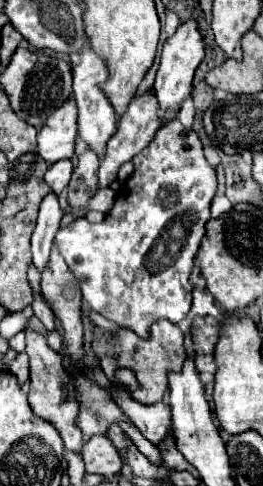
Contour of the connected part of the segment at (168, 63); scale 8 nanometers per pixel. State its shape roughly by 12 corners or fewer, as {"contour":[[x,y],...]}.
{"contour":[[197,22],[163,44],[153,84],[161,108],[179,110],[205,58]]}

